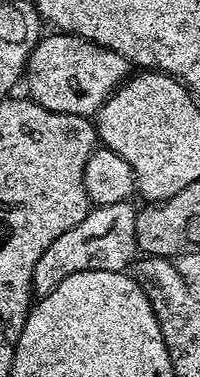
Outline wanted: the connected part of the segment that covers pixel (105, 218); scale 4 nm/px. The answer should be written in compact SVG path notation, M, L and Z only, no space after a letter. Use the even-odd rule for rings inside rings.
M130 201L94 205L88 216L72 231L64 231L44 255L40 255L40 263L34 268L33 292L38 295L51 293L68 275L76 275L89 269L103 269L117 273L129 270L138 253L138 209Z

